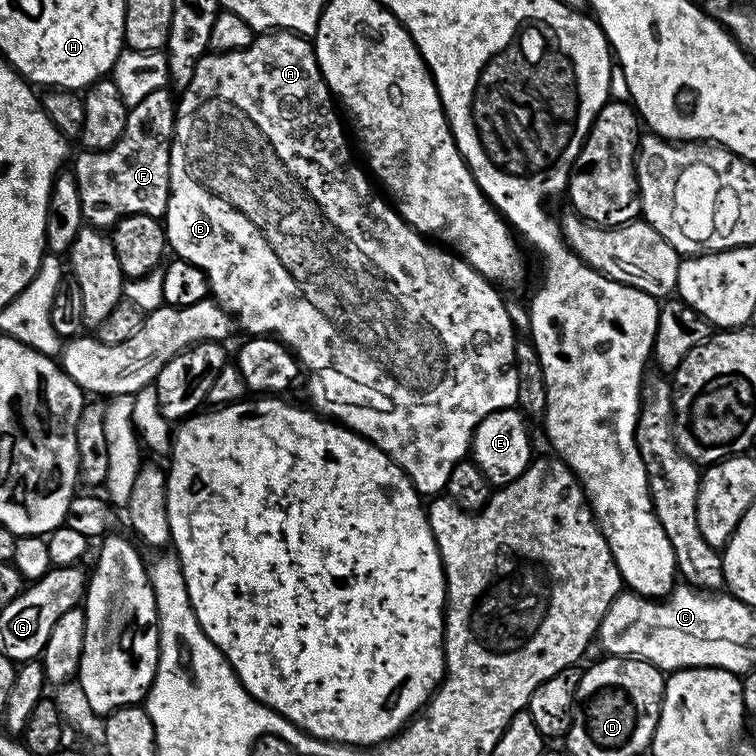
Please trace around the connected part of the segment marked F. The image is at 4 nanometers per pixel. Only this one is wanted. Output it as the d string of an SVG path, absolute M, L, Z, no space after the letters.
M168 88L154 90L154 94L146 94L142 102L131 105L128 109L126 126L122 130L122 138L101 152L80 150L76 156L74 171L78 182L78 198L82 198L82 214L91 227L108 230L117 224L123 216L163 217L168 205L170 190L170 146L172 131L175 130L177 101L172 100Z

